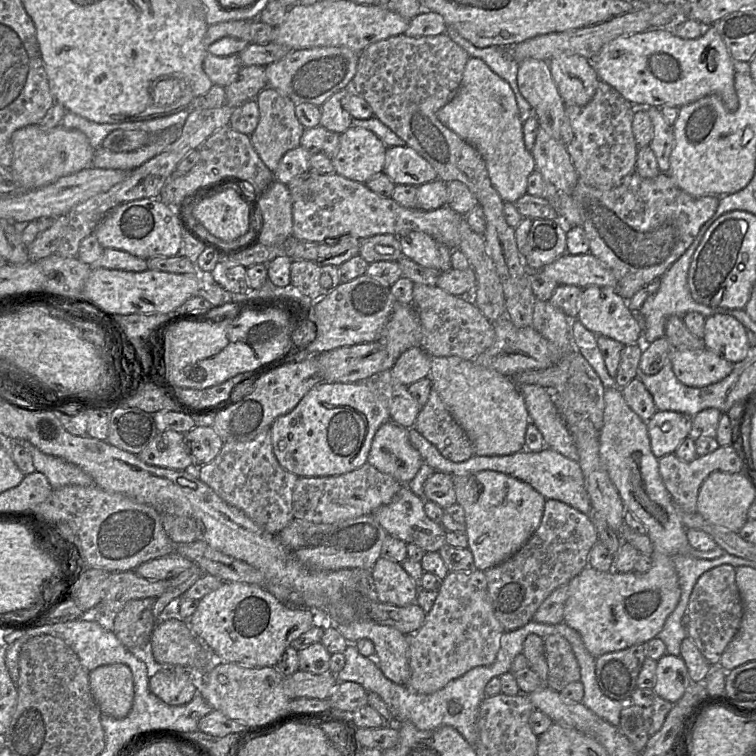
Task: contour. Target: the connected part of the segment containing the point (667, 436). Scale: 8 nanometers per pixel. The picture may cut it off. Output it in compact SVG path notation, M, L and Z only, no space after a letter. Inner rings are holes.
M659 411L646 422L651 451L657 459L675 452L681 442L689 437L692 417L675 411Z

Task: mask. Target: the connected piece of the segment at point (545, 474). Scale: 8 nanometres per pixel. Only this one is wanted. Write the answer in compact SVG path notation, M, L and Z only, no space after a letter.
M414 428L408 429L408 437L413 447L420 454L423 463L435 470L452 476L467 475L479 471L496 471L517 478L530 484L545 499L554 499L563 502L584 515L589 515L591 505L585 488L585 479L579 464L570 460L560 453L544 448L540 452L523 450L511 455L501 456L478 456L473 455L463 462L452 462L444 458L437 448L427 441Z

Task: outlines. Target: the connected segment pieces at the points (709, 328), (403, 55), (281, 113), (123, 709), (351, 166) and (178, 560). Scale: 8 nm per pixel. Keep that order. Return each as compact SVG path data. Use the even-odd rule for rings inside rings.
M729 314L706 317L702 341L705 348L731 363L742 361L750 348L746 327Z
M447 33L421 37L399 34L372 43L359 53L356 73L351 80L350 89L369 103L375 117L404 140L408 147L414 149L432 165L438 178L446 183L458 180L469 188L484 212L486 228L483 236L486 251L495 265L503 288L507 315L516 327L531 327L534 305L537 299L531 287L530 270L526 267L517 247L515 229L509 226L504 218L503 200L491 184L486 163L481 153L473 145L446 127L436 115L437 111L457 94L469 58L469 54L455 43Z
M265 87L255 100L259 109L259 121L250 135L250 140L261 160L274 173L283 155L300 146L300 139L305 128L295 114L293 101L276 89Z
M127 665L97 667L89 673L89 685L102 715L121 719L129 714L134 699L134 682Z
M351 126L340 134L337 152L330 157L335 173L366 183L383 172L386 149L386 145L373 132Z
M171 554L144 562L134 571L138 576L147 580L170 580L193 565L195 564L189 559Z

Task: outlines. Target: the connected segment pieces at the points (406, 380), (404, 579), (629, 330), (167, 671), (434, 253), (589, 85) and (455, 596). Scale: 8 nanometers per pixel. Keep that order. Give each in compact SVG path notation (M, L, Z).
M419 346L405 350L388 370L388 379L408 386L429 377L431 357Z
M379 558L371 568L374 597L381 603L398 607L415 603L419 588L400 563Z
M589 286L582 288L576 319L595 335L606 336L623 345L637 344L642 333L642 323L638 314L629 309L627 300L611 287Z
M163 666L150 677L149 690L168 705L187 704L198 693L204 671Z
M410 231L398 236L401 252L415 263L439 271L440 255L438 243L421 231Z
M562 54L548 63L566 106L584 106L593 98L600 79L592 61L577 54Z
M475 569L472 572L449 572L448 575L441 581L441 584L440 584L440 586L438 588L438 591L437 591L437 597L435 599L435 602L434 602L431 610L426 614L424 623L421 626L421 628L417 632L413 633L411 635L405 635L405 636L407 636L407 642L408 642L408 646L409 646L410 679L408 681L408 685L403 685L403 686L408 686L409 688L411 688L412 690L414 690L417 693L424 694L424 695L429 695L429 694L433 694L433 693L437 692L438 690L442 689L450 681L461 677L462 675L464 675L466 672L468 672L469 670L471 670L474 667L477 667L477 666L489 666L495 660L496 654L497 654L497 652L499 650L499 647L500 647L500 640L501 640L501 636L502 636L503 633L504 633L504 629L502 628L502 626L500 625L500 623L496 619L496 617L494 615L494 612L493 612L493 608L492 608L490 598L489 598L489 595L488 595L488 591L487 591L487 581L486 581L484 572L479 571L477 569Z

